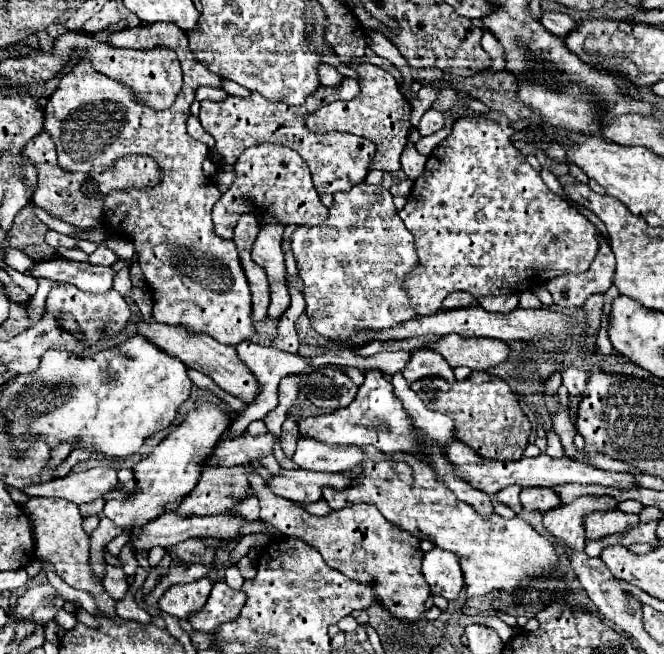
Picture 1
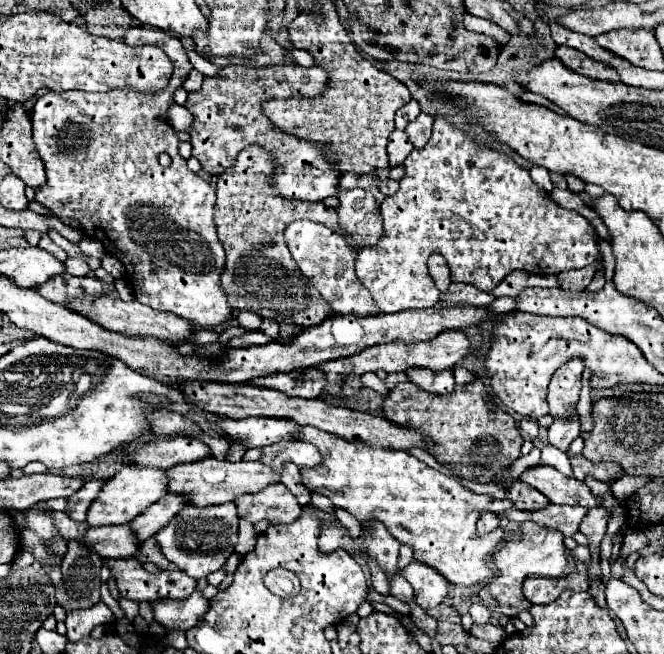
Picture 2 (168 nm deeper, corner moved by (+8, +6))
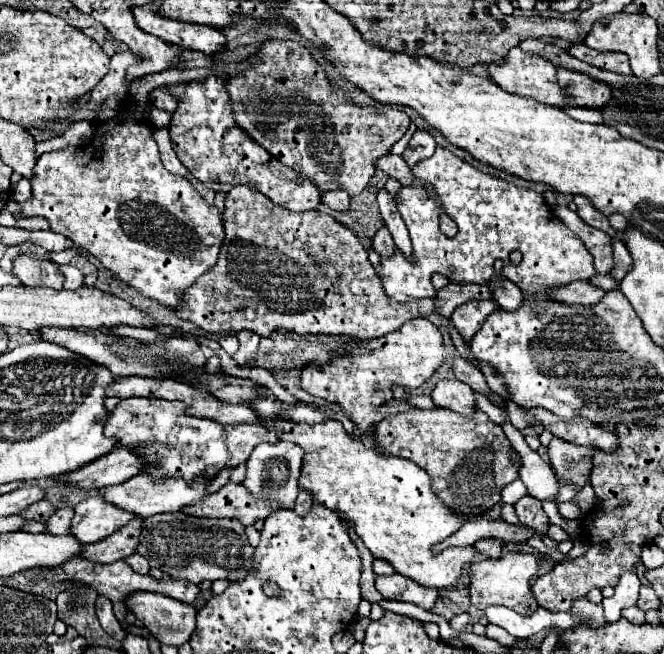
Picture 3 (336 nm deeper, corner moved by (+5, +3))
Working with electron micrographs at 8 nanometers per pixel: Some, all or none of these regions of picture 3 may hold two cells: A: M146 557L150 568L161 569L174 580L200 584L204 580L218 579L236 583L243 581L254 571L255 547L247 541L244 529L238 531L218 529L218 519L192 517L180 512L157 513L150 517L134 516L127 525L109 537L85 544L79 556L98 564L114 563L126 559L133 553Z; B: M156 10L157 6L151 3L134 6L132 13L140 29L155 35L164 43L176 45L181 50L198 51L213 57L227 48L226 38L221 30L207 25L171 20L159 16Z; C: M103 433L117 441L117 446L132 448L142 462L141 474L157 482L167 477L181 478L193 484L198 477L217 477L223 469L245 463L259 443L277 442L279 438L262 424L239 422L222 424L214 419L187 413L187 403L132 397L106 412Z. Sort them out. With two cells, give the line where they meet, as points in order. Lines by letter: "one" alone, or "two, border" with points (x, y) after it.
A: two, border (142, 518), (141, 530), (135, 551)
B: one
C: one

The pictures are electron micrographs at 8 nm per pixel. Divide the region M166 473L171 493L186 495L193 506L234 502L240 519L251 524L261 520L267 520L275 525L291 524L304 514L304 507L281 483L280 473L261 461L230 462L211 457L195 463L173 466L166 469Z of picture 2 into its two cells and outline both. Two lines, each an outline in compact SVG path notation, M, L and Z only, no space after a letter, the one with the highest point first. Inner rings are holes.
M211 457L195 463L173 466L166 469L166 473L171 493L186 495L193 506L200 507L234 502L246 494L256 494L266 490L269 485L281 483L280 473L261 461L230 462Z
M282 483L267 486L256 494L246 494L234 501L240 519L251 524L267 520L270 524L283 525L298 521L304 507Z

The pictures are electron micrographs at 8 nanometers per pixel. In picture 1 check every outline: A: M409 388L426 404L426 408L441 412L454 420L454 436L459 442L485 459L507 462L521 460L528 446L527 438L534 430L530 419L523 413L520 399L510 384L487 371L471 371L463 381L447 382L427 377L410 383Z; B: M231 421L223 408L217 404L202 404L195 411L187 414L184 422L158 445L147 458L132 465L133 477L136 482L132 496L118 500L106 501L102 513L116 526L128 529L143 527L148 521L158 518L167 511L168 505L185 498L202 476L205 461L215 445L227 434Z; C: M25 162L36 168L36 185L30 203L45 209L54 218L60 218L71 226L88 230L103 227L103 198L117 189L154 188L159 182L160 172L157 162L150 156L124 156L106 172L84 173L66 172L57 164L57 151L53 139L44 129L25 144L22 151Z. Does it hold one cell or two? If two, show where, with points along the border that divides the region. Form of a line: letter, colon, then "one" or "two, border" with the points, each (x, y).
A: one
B: one
C: one

